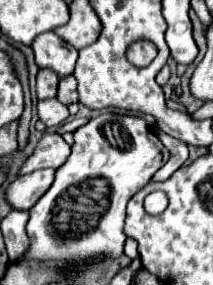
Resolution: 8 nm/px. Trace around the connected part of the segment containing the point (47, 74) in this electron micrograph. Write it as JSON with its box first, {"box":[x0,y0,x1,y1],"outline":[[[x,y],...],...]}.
{"box":[37,69,59,99],"outline":[[[41,69],[37,75],[37,97],[39,99],[51,99],[57,95],[57,83],[59,77],[51,69]]]}

